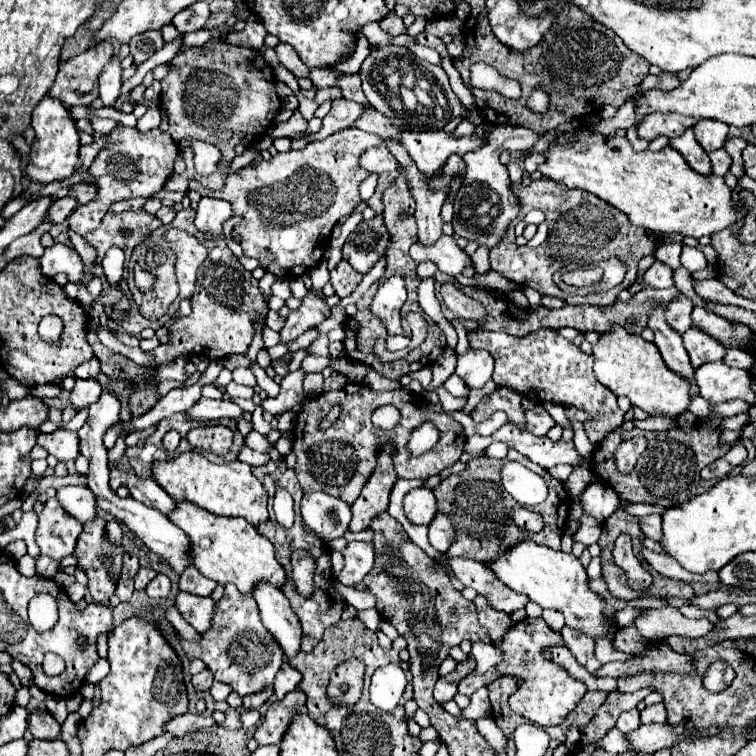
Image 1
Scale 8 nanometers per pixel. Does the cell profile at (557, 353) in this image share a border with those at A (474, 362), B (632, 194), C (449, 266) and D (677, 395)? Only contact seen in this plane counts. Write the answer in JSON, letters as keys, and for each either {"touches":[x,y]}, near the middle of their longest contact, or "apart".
{"A":{"touches":[490,354]},"B":"apart","C":"apart","D":{"touches":[599,381]}}

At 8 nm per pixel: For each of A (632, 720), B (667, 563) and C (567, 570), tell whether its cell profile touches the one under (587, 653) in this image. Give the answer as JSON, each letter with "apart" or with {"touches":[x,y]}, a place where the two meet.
{"A":"apart","B":"apart","C":{"touches":[580,631]}}

